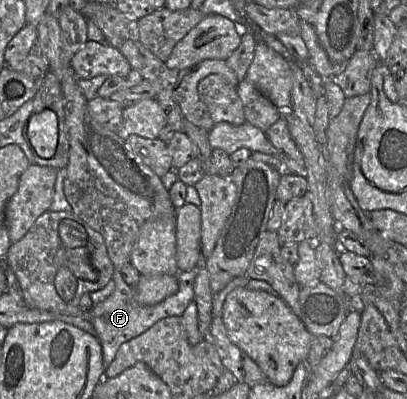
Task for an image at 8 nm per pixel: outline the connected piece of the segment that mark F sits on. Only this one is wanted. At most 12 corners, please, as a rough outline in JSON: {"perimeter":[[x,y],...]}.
{"perimeter":[[198,267],[177,274],[179,289],[156,305],[134,299],[114,268],[114,292],[90,310],[104,370],[123,343],[194,300]]}

